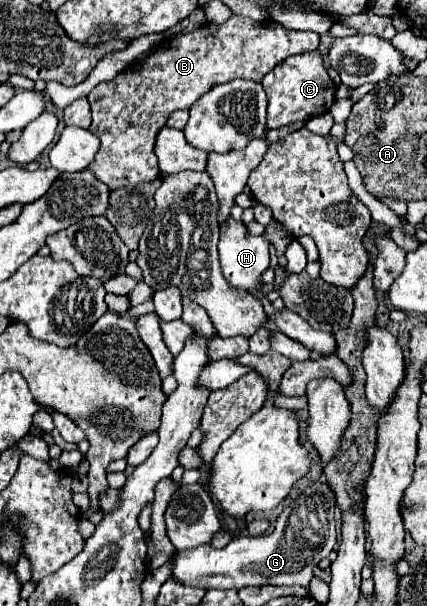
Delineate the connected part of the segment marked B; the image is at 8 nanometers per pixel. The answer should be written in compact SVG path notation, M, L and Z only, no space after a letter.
M232 16L220 26L200 26L178 38L166 38L142 62L128 66L110 82L100 82L90 94L92 126L90 132L102 142L90 170L112 190L140 186L160 178L158 158L154 154L156 136L176 110L190 106L212 86L248 78L260 82L282 60L294 54L318 50L316 32L288 30L278 22L256 22L252 18Z

